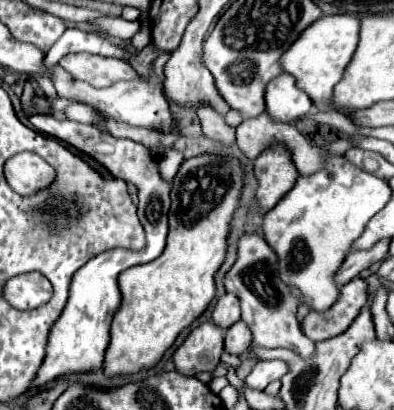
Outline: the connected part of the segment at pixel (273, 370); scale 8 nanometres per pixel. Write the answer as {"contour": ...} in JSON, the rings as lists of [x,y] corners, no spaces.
{"contour":[[[265,360],[265,362],[257,362],[257,366],[253,368],[253,372],[245,378],[245,382],[255,388],[255,390],[263,390],[269,382],[279,380],[285,376],[285,370],[289,370],[289,366],[285,366],[285,362],[281,360]]]}

